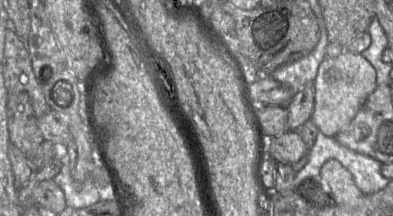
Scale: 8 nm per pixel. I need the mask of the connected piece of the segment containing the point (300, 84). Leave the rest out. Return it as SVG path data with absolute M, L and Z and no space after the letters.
M323 16L317 18L317 21L320 28L320 39L316 47L306 56L277 68L271 74L274 80L288 87L293 93L300 92L307 83L314 82L318 68L324 60L325 50L329 44L328 33Z

